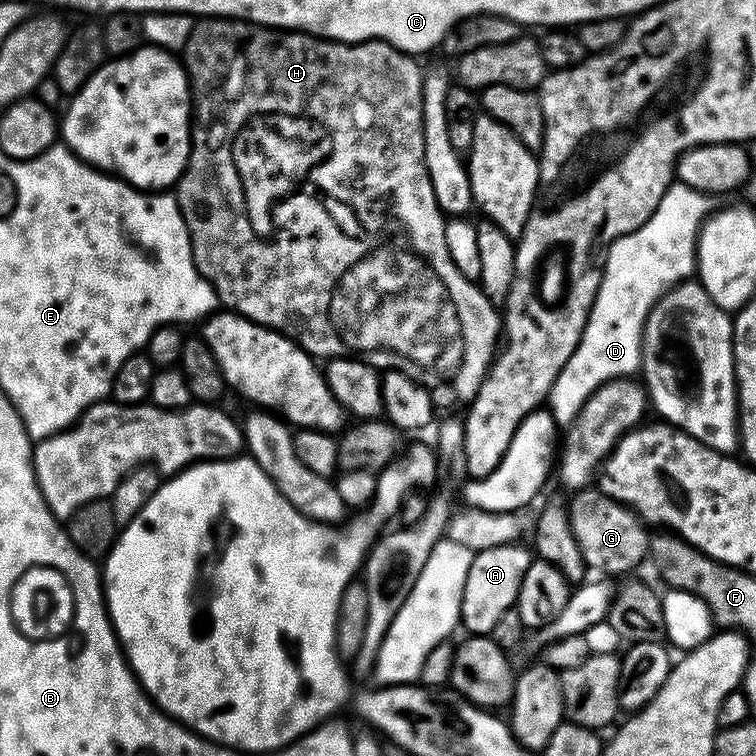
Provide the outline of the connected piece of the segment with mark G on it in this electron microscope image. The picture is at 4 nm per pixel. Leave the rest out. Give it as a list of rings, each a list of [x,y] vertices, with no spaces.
[[[599,490],[590,491],[577,495],[581,496],[576,500],[576,509],[573,507],[570,512],[574,538],[580,544],[585,565],[600,572],[628,572],[638,567],[649,555],[649,529],[627,504],[620,504]]]

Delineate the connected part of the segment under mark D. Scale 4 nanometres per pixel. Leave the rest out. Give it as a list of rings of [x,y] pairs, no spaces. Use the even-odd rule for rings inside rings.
[[[674,182],[668,188],[654,214],[642,227],[628,235],[618,237],[609,245],[605,254],[606,262],[601,286],[590,308],[579,344],[574,350],[574,354],[570,356],[568,362],[557,374],[550,389],[548,406],[559,425],[569,425],[585,401],[601,385],[614,379],[631,377],[639,371],[642,363],[644,324],[657,301],[695,273],[697,269],[696,245],[699,241],[699,232],[704,221],[713,211],[712,202],[713,199],[708,194],[684,183]]]

